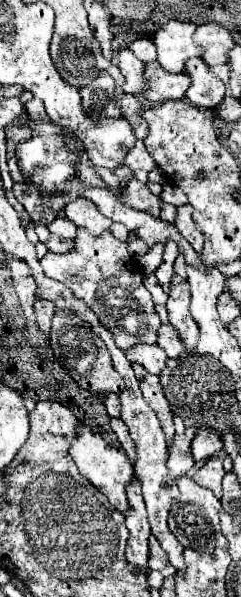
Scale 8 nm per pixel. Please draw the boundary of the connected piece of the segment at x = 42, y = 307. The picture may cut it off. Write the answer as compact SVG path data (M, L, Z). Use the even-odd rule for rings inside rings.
M37 300L33 304L35 308L35 316L37 316L37 326L41 330L43 336L49 336L49 328L51 328L51 318L55 314L55 304L49 300Z

